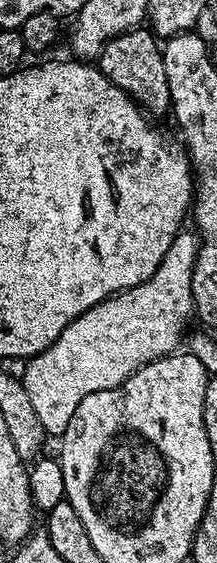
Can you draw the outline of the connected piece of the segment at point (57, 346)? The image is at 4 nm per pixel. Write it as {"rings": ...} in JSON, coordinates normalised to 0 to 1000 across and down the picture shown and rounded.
{"rings":[[[820,410],[797,423],[797,433],[751,451],[751,465],[714,480],[714,487],[677,501],[599,512],[442,540],[419,551],[364,558],[346,572],[217,615],[175,632],[138,632],[111,648],[115,661],[92,663],[115,680],[124,702],[143,707],[161,737],[198,750],[198,764],[244,778],[272,778],[309,764],[309,750],[327,750],[327,735],[346,735],[346,721],[401,707],[401,700],[438,700],[456,693],[512,693],[548,686],[608,661],[631,661],[664,647],[733,639],[751,632],[811,627],[839,616],[853,581],[899,561],[889,545],[889,474],[908,464],[912,421],[885,410]]]}

